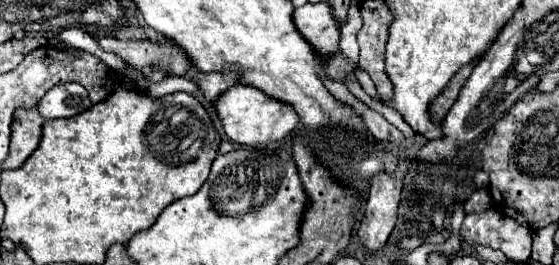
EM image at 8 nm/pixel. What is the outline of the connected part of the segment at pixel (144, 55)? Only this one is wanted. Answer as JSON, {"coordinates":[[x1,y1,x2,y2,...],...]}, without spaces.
{"coordinates":[[114,36,100,38,98,44,106,52,114,52,128,66,142,70,144,66,156,66,166,76,184,76,194,64,172,40,120,40]]}

